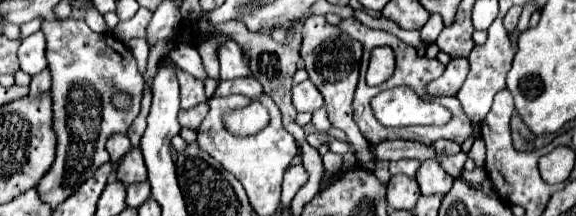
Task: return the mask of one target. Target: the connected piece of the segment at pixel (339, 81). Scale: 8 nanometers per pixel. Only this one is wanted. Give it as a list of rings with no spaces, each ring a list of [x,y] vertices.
[[[310,16],[304,20],[304,28],[302,28],[302,62],[306,72],[310,74],[312,84],[320,90],[320,94],[324,96],[324,104],[326,104],[326,112],[328,112],[328,120],[332,122],[332,126],[340,128],[346,132],[346,138],[352,142],[354,150],[356,150],[356,158],[360,164],[366,164],[372,160],[372,154],[368,150],[368,140],[360,134],[358,126],[352,120],[352,96],[356,90],[356,82],[358,82],[358,68],[360,68],[360,56],[362,56],[362,46],[360,42],[352,40],[348,34],[340,32],[336,26],[328,24],[324,20],[324,16]]]

